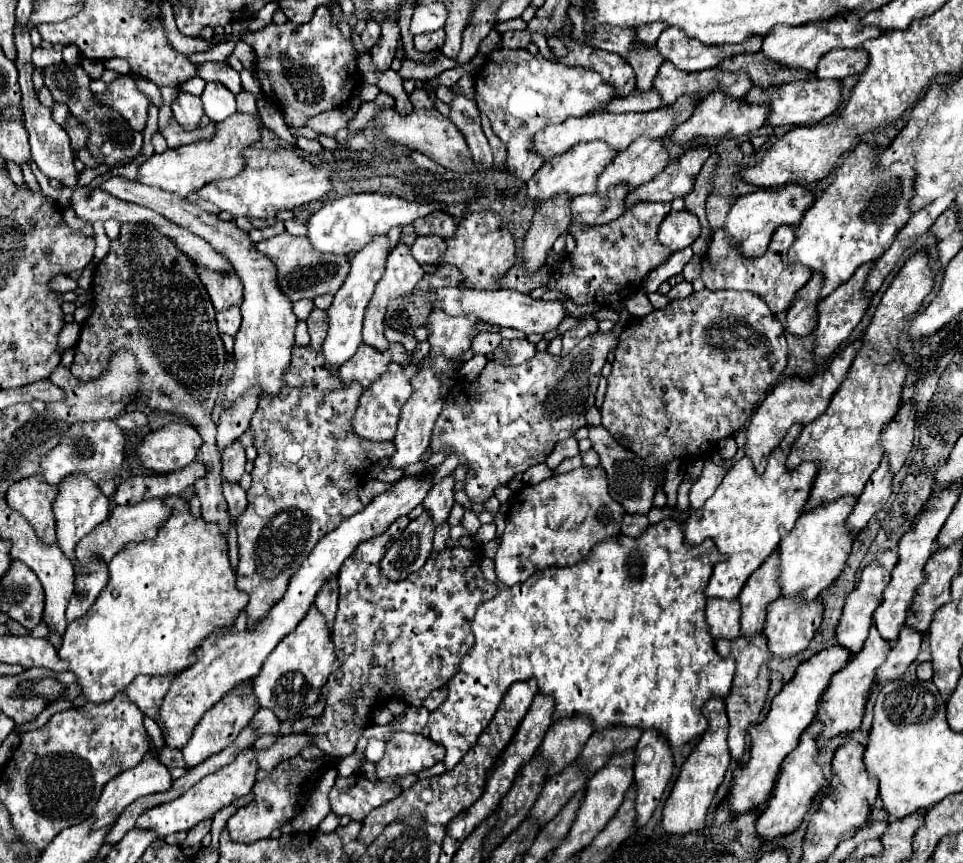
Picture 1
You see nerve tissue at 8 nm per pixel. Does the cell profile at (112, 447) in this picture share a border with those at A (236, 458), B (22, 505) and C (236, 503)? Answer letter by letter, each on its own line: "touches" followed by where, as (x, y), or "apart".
A: apart
B: touches (46, 481)
C: apart

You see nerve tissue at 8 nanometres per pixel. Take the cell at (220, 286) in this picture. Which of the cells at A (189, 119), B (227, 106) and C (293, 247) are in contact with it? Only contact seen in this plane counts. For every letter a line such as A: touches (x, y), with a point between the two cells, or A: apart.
A: apart
B: apart
C: apart

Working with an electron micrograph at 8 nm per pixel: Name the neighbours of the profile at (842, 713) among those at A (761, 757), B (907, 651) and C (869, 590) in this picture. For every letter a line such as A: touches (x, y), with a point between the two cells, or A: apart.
A: touches (828, 685)
B: touches (883, 663)
C: touches (864, 641)

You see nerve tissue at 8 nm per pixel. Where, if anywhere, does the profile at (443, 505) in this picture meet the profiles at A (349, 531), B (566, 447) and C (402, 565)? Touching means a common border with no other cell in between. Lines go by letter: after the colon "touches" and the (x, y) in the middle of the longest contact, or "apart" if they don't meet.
A: touches (427, 493)
B: apart
C: touches (430, 518)

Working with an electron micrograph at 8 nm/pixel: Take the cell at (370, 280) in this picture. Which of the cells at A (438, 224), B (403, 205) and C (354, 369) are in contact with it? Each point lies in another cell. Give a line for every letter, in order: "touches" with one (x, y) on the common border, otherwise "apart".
A: apart
B: touches (371, 242)
C: touches (351, 356)

